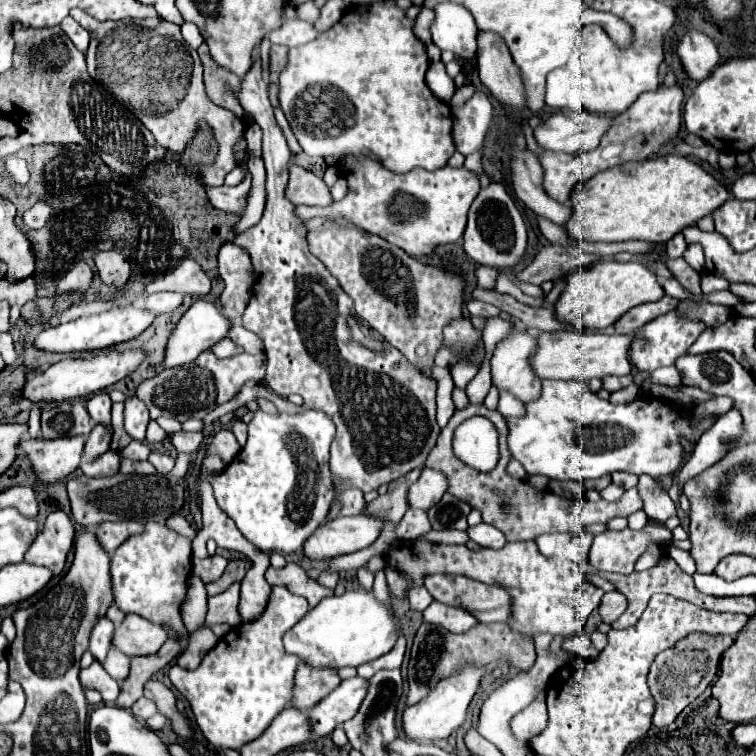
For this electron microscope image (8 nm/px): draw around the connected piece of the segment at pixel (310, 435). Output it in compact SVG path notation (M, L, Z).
M257 410L253 420L249 422L249 438L247 438L247 444L245 448L237 454L237 458L219 474L219 476L213 476L211 478L211 486L213 486L213 492L215 492L215 498L217 498L217 504L219 508L231 516L237 524L237 528L241 530L241 534L253 542L257 548L261 548L263 552L267 554L273 554L273 552L279 552L279 554L293 554L297 550L303 548L305 540L325 522L325 516L329 512L329 504L333 502L333 480L331 480L331 470L329 470L329 446L335 438L335 424L333 420L325 414L325 412L319 412L319 410L303 410L299 414L287 414L287 412L277 412L277 414L267 414L263 410Z

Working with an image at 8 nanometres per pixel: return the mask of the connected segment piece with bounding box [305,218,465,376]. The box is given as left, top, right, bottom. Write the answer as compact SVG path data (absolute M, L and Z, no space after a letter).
M313 218L305 222L305 228L311 252L353 298L359 318L395 346L419 372L431 376L435 354L443 346L443 328L461 318L465 282L417 262L401 248L345 220Z

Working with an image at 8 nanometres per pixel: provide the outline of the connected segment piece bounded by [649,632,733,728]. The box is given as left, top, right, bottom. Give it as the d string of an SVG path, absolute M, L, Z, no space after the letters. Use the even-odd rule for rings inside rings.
M691 634L679 640L675 646L665 650L653 664L649 672L649 688L657 702L657 710L652 718L652 725L657 728L669 726L689 706L707 686L713 684L719 672L719 658L733 644L731 636L709 636L709 634Z

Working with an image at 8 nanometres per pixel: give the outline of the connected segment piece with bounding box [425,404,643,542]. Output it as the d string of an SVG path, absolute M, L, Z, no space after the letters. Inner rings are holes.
M469 404L463 410L455 410L455 414L451 416L449 424L441 430L437 446L433 448L433 452L429 454L429 460L425 462L429 468L437 468L441 472L445 472L445 476L449 476L449 488L447 492L451 492L453 496L457 496L459 500L467 502L471 508L477 508L483 516L485 524L491 524L495 528L499 528L505 538L509 542L519 542L519 540L535 540L541 534L559 534L559 532L579 532L583 526L601 522L605 524L607 520L615 518L615 516L629 516L637 510L641 510L643 502L637 494L637 488L627 490L621 500L617 502L591 502L591 500L583 500L583 498L561 498L557 494L545 494L543 490L533 488L531 484L527 484L525 480L513 478L507 474L507 464L511 460L511 452L507 448L507 422L505 418L497 412L497 410L489 410L485 408L485 404ZM471 416L485 416L489 418L495 428L499 430L501 436L501 460L497 464L497 468L493 468L491 472L479 472L467 464L463 464L455 454L453 454L453 446L451 446L451 438L455 428L465 422Z

